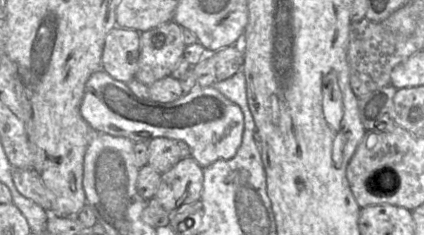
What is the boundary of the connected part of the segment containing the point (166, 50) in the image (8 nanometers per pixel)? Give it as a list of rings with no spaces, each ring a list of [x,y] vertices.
[[[175,22],[164,23],[140,33],[140,53],[135,79],[149,86],[170,76],[183,59],[183,28]]]

